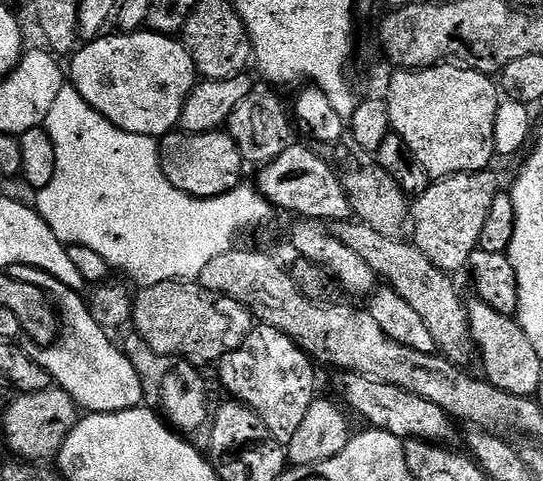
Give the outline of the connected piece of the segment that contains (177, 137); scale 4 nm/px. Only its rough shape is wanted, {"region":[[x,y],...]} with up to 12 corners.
{"region":[[175,131],[158,154],[168,183],[219,197],[243,180],[229,132]]}

